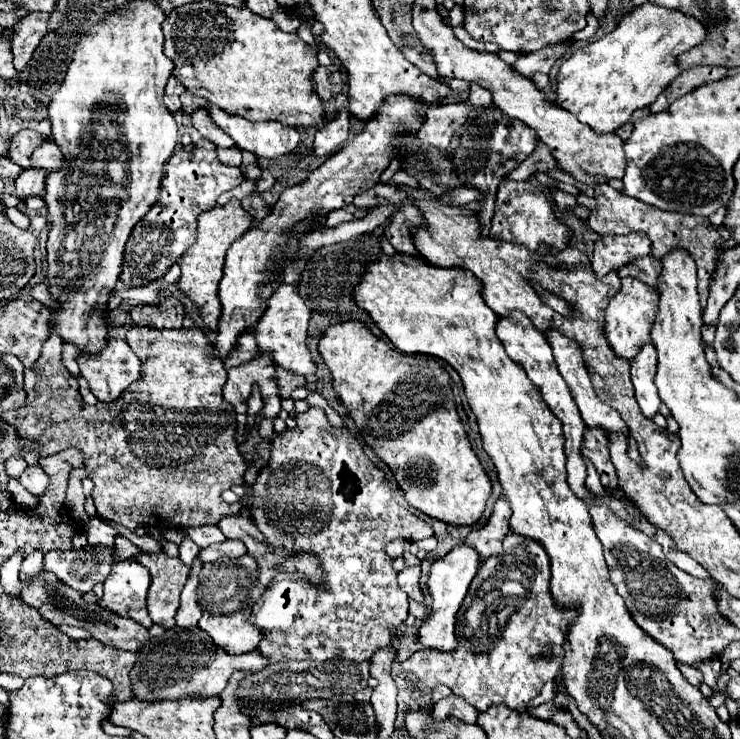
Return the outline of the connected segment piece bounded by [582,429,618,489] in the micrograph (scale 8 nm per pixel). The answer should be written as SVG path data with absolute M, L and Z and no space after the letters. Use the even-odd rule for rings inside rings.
M586 429L584 443L582 443L582 453L584 453L586 459L592 461L592 465L600 473L602 485L606 489L616 489L618 487L618 475L616 475L616 469L610 461L608 437L602 429Z

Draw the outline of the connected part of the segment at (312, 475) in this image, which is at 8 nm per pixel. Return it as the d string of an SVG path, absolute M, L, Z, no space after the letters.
M309 406L308 411L297 414L297 425L293 429L288 429L286 433L282 435L276 435L274 441L272 441L272 459L268 463L268 467L264 467L258 475L258 481L254 485L254 495L252 495L252 521L256 523L256 527L264 533L266 537L266 543L272 545L272 547L286 547L286 549L292 549L292 551L316 551L316 555L320 557L322 561L322 569L326 571L326 583L328 587L312 587L308 585L306 581L302 581L302 577L298 573L278 573L276 579L272 581L272 585L266 589L266 593L262 595L262 605L254 611L252 615L252 623L262 629L266 635L264 635L264 641L260 641L258 645L258 651L260 655L264 655L268 659L268 663L278 663L278 661L304 661L304 659L312 659L312 661L328 661L328 659L334 659L334 657L342 657L342 659L352 659L352 661L368 661L378 649L386 647L392 637L394 637L394 631L400 629L400 625L404 623L404 619L408 617L408 595L404 595L404 591L398 587L396 583L396 571L402 571L406 566L401 557L393 559L384 553L384 547L386 543L390 543L392 539L408 539L408 541L420 541L420 539L426 539L426 537L432 537L434 531L428 523L424 523L418 515L414 515L410 509L402 507L396 499L394 499L394 491L392 491L392 485L388 483L386 475L382 469L374 467L370 463L370 459L364 455L362 451L362 445L360 441L346 429L346 427L332 427L326 419L325 412L319 407Z

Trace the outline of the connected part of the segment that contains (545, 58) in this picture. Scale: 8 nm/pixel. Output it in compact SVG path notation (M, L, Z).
M558 43L558 45L548 45L542 47L540 51L534 53L524 53L518 55L518 61L512 65L512 69L516 73L520 73L522 77L532 77L534 73L550 73L552 65L564 57L570 49L570 43Z

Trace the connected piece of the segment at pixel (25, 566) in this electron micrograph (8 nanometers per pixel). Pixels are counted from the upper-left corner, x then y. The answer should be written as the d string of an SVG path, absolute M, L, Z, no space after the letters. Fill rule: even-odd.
M32 551L26 559L24 559L24 563L22 563L22 567L20 567L20 579L22 581L28 581L26 577L36 577L40 571L42 571L42 563L44 563L44 553L42 551Z

